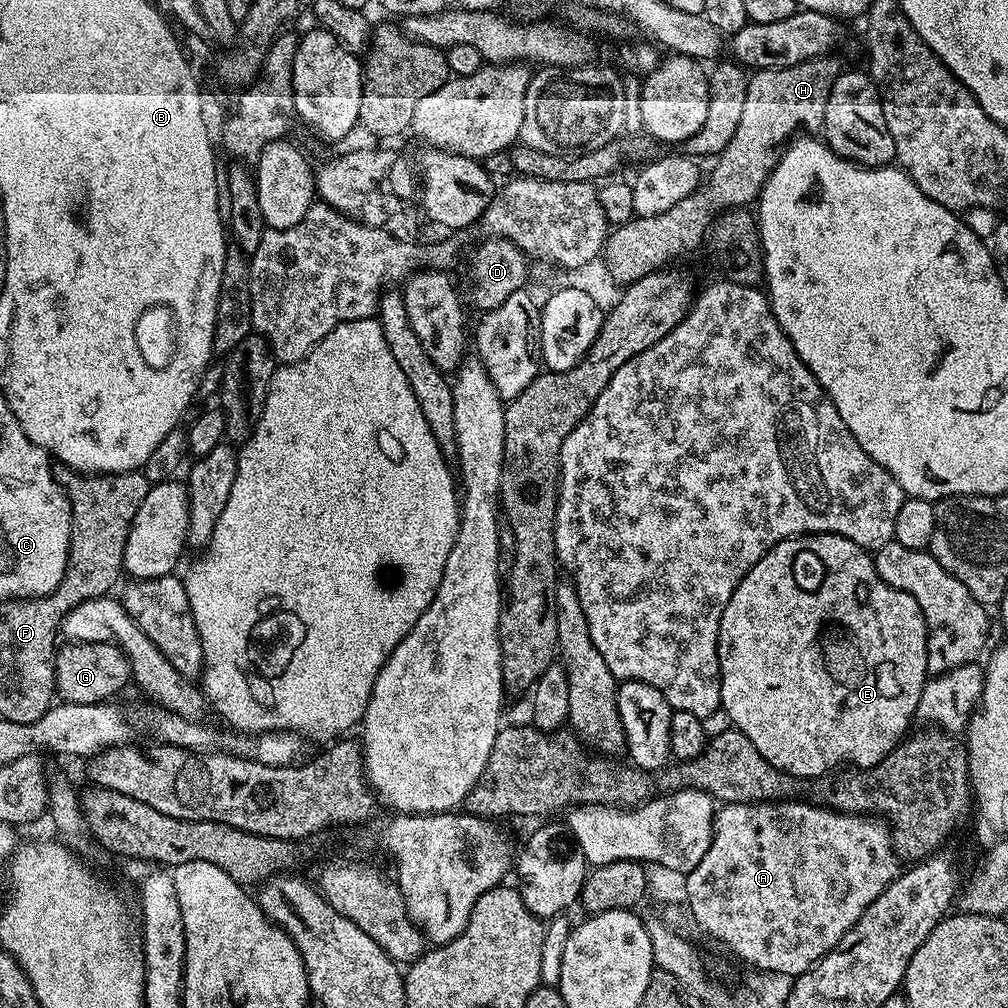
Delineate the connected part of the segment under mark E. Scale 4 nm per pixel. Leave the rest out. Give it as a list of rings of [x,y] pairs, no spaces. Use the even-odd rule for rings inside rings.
[[[805,534],[799,538],[783,540],[774,545],[772,549],[770,549],[770,551],[761,558],[747,574],[745,574],[742,578],[742,582],[738,582],[738,586],[734,590],[730,602],[726,602],[726,610],[722,610],[722,622],[720,623],[720,629],[718,630],[720,706],[726,710],[726,714],[730,714],[732,727],[735,728],[737,732],[746,734],[746,738],[750,738],[750,742],[754,742],[754,750],[758,750],[758,754],[762,754],[762,758],[766,758],[766,762],[770,762],[775,768],[780,768],[783,772],[789,772],[792,776],[797,778],[803,778],[803,776],[820,776],[823,772],[828,772],[831,768],[838,767],[839,764],[848,763],[852,763],[852,766],[855,766],[857,769],[873,768],[878,762],[882,762],[882,758],[886,758],[886,754],[890,754],[892,749],[895,748],[901,740],[905,739],[906,733],[909,731],[908,723],[913,723],[916,715],[916,707],[918,706],[918,698],[922,698],[924,682],[929,679],[930,676],[928,663],[926,662],[927,653],[928,627],[926,626],[924,615],[918,606],[918,602],[914,602],[914,598],[910,594],[906,594],[902,590],[898,590],[894,586],[882,582],[882,578],[876,569],[875,559],[873,559],[865,549],[859,548],[854,542],[850,542],[850,538],[846,538],[845,536],[834,536],[831,534]]]

